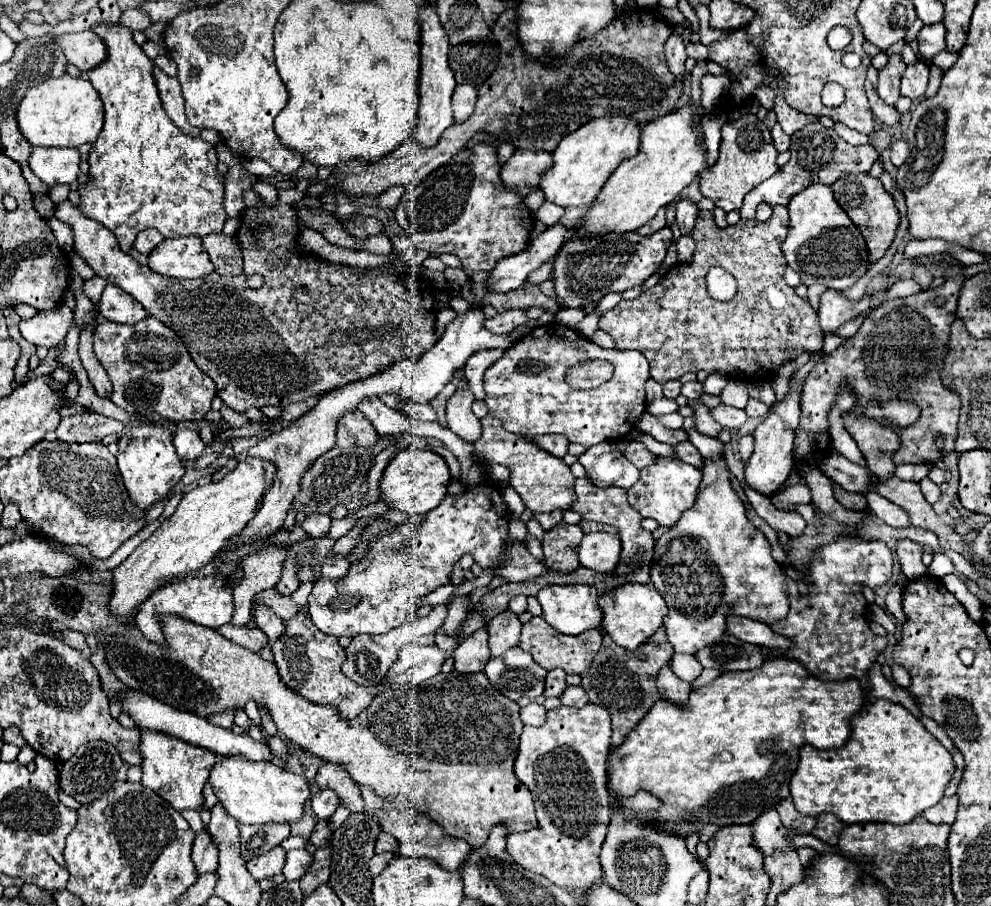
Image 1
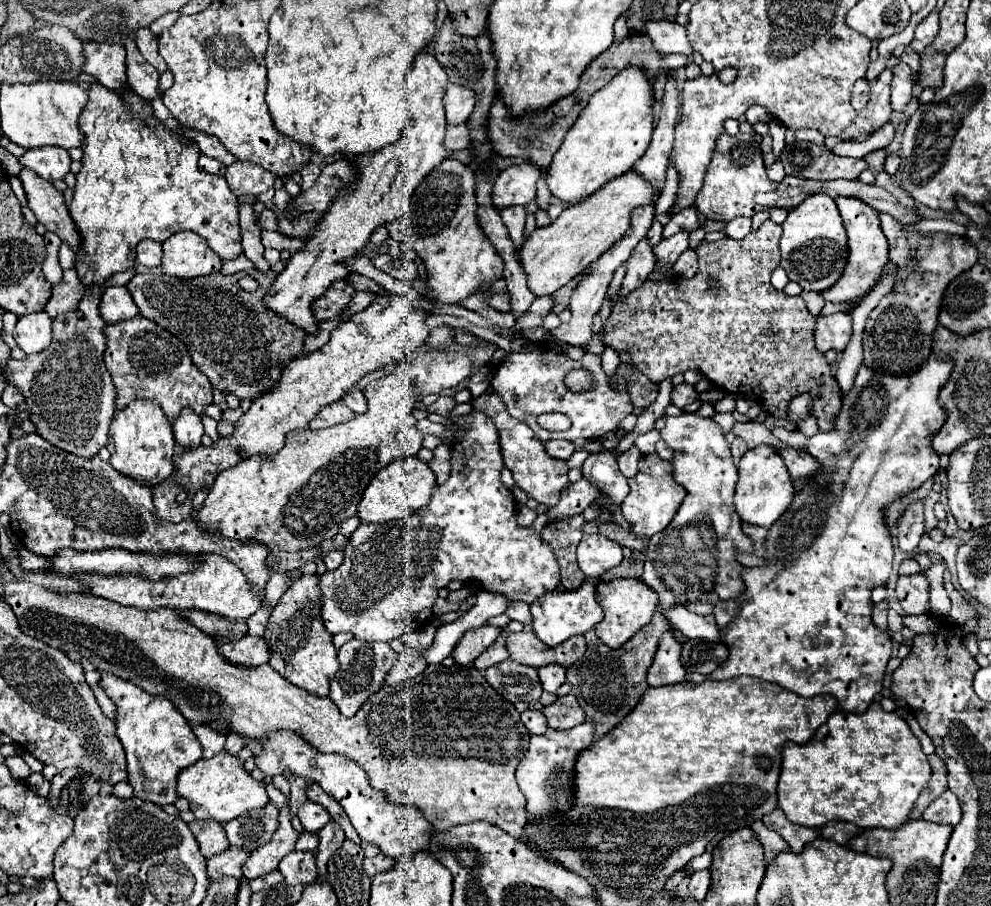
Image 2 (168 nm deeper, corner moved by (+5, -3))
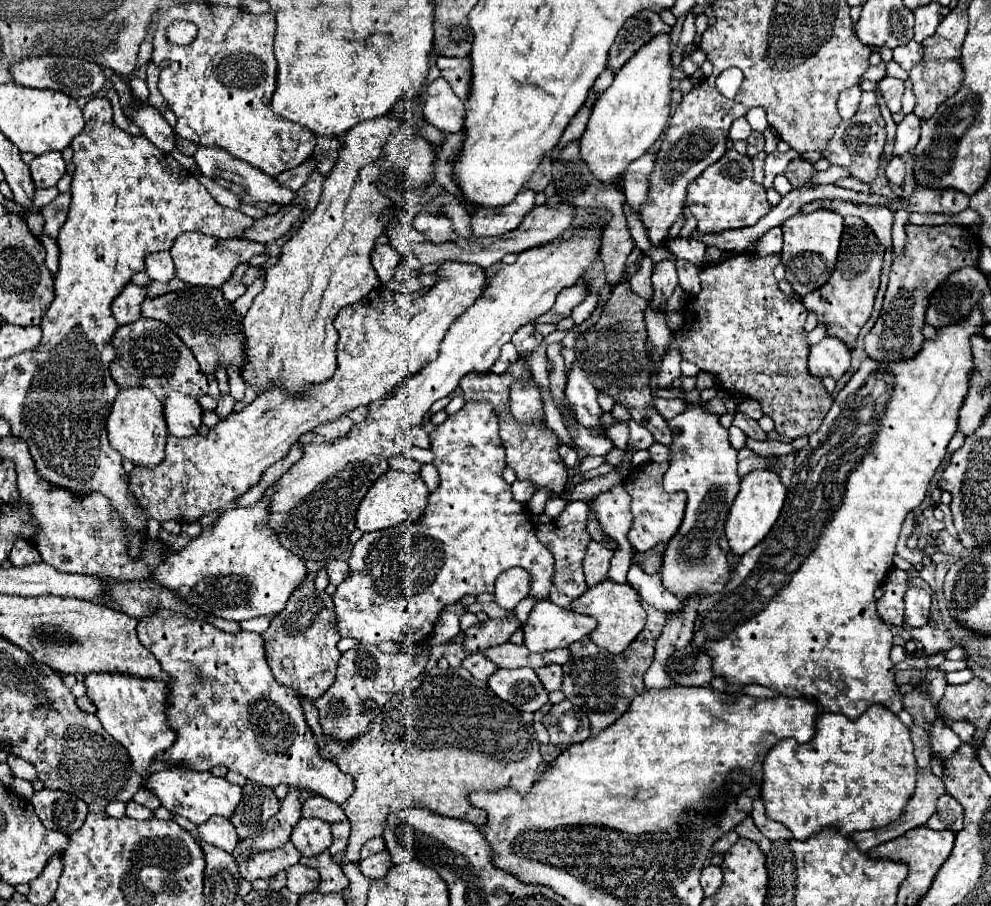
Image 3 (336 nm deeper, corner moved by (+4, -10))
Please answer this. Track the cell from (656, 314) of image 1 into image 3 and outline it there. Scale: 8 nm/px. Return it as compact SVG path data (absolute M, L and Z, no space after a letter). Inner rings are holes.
M738 254L738 256L732 256L732 258L728 258L728 260L720 262L720 264L704 266L704 268L700 270L702 290L700 290L698 296L690 298L690 300L684 304L684 326L682 326L680 330L672 332L672 338L670 338L670 344L668 344L668 346L680 350L682 360L692 362L692 364L696 364L700 370L714 374L716 380L720 382L720 386L722 386L730 396L736 396L736 398L754 398L754 400L758 400L758 402L762 404L762 412L768 414L768 416L774 420L776 432L778 432L780 436L788 438L788 440L794 440L794 438L798 438L798 436L802 436L802 434L814 434L814 432L820 428L820 424L822 424L826 412L830 410L834 398L832 398L832 394L828 394L828 390L824 388L822 380L816 378L816 376L812 376L812 374L808 372L806 362L808 362L810 344L808 344L808 334L806 334L806 330L804 330L806 308L804 308L794 296L786 296L786 294L780 292L778 282L776 282L774 276L772 276L772 272L774 272L774 268L776 268L778 264L780 264L780 254L770 254L770 256L762 256L762 254Z

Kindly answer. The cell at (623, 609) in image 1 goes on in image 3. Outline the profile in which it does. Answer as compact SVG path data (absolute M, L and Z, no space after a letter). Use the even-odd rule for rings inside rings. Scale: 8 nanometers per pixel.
M600 582L594 588L588 588L572 608L580 614L588 614L598 620L598 628L590 634L592 642L600 648L606 648L612 654L620 654L644 628L646 624L646 612L640 602L640 594L634 590L634 586L626 584L614 584L614 582Z

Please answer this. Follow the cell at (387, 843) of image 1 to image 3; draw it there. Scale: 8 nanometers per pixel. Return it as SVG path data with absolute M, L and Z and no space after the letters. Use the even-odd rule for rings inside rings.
M372 838L372 840L368 840L364 846L362 846L362 858L368 858L368 856L372 856L372 854L376 854L376 852L382 852L382 850L386 850L386 846L384 846L384 840L382 838Z

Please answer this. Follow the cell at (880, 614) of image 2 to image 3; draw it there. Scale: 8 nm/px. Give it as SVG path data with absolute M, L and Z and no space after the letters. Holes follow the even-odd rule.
M892 568L884 580L884 596L876 600L880 618L886 624L904 624L904 594L906 594L908 574L904 570Z

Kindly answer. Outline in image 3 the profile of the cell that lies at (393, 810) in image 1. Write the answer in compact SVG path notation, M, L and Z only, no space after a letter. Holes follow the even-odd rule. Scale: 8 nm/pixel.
M160 612L138 624L138 638L174 678L168 686L168 714L170 726L178 732L178 742L160 760L182 762L200 772L226 766L250 782L270 788L288 784L338 804L352 796L356 790L354 778L334 762L320 758L300 710L300 696L272 676L260 634L246 630L228 634L208 622Z

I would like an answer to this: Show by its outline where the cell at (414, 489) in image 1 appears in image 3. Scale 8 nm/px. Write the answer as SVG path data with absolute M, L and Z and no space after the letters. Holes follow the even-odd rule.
M388 470L374 482L374 486L368 490L364 500L360 502L358 512L356 512L356 528L362 532L374 532L374 530L396 526L400 522L414 522L422 516L428 502L428 494L430 490L426 488L424 480L418 474L408 474L402 470Z

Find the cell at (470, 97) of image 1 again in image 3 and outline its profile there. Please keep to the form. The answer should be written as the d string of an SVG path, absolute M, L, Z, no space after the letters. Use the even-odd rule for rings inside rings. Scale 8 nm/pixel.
M436 78L426 90L424 120L444 132L460 132L464 128L464 116L464 100L452 92L444 78Z

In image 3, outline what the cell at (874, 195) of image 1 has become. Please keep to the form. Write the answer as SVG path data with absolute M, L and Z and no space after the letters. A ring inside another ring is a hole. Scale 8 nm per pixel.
M856 216L844 218L842 248L832 278L824 284L824 288L802 298L806 310L816 312L818 322L826 324L828 334L842 338L848 344L848 348L854 348L860 328L866 324L866 320L872 314L874 298L880 284L882 258L884 258L884 246L880 246L876 234L868 228L868 224Z

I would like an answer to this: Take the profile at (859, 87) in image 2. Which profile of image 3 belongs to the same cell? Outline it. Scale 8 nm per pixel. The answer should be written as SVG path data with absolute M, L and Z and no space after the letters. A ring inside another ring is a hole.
M852 86L852 88L848 88L848 90L844 90L840 94L838 112L840 112L842 120L848 120L848 118L852 118L856 114L860 98L862 98L862 88L860 86Z

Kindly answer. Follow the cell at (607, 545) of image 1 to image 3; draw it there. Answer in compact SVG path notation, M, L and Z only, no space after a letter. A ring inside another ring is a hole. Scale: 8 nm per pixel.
M590 542L588 550L586 550L586 558L584 558L584 576L588 586L596 586L598 582L606 580L606 572L610 566L614 552L608 550L606 546L598 544L598 542Z

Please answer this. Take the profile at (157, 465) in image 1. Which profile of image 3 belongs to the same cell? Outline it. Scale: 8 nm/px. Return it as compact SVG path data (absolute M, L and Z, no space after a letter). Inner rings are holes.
M144 388L122 390L116 396L112 412L108 416L108 440L110 446L116 452L120 452L122 458L132 460L134 466L156 468L164 460L166 438L168 438L168 428L164 422L164 406L150 390Z

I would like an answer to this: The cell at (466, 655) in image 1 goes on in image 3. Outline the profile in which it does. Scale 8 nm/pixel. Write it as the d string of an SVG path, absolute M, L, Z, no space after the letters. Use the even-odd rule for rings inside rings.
M516 618L480 622L478 626L472 626L464 632L464 648L470 654L476 654L500 644L506 644L518 628L520 628L520 622Z

